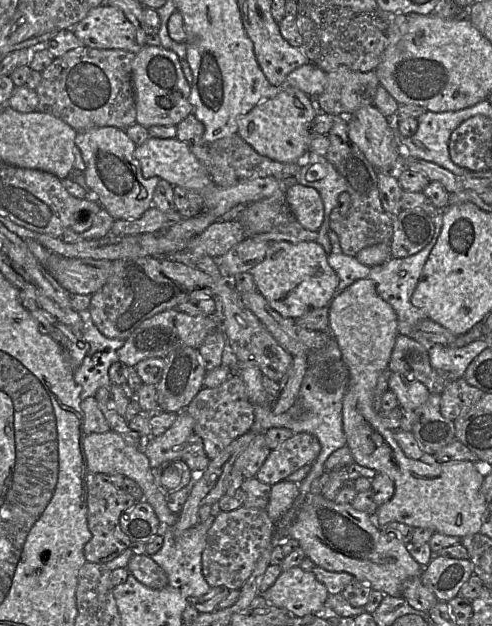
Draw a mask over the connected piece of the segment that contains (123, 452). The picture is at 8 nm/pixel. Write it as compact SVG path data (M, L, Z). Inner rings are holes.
M109 430L104 433L91 433L84 436L85 459L88 472L104 473L107 475L122 474L136 481L144 492L144 500L154 509L163 527L173 526L178 519L178 514L168 508L167 498L157 489L154 473L142 447L127 444L116 432Z

